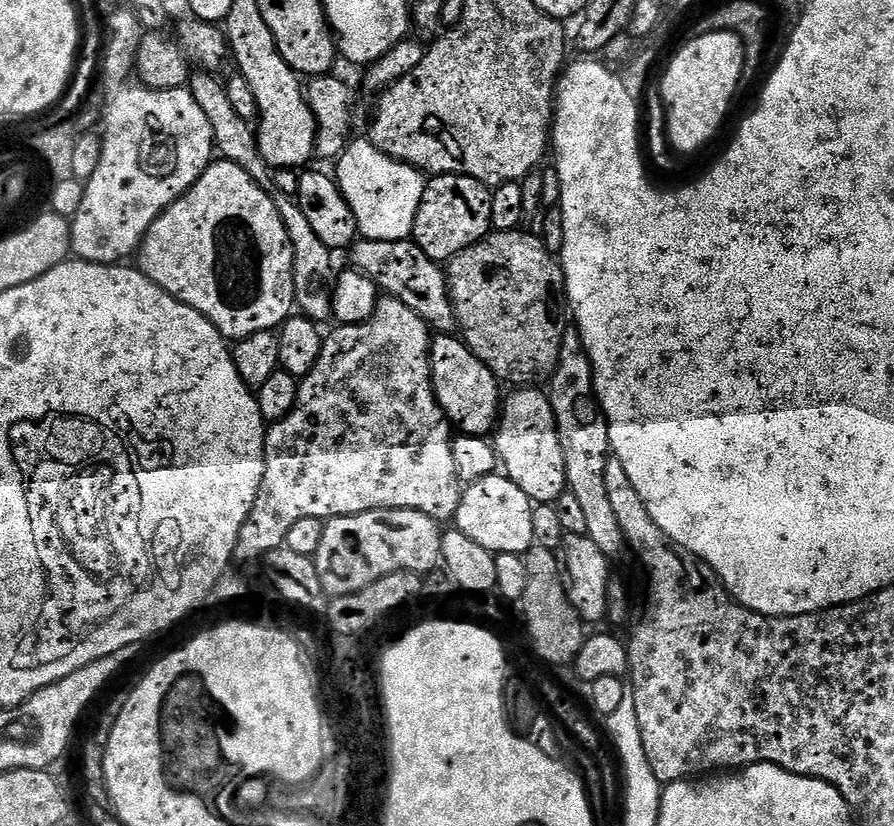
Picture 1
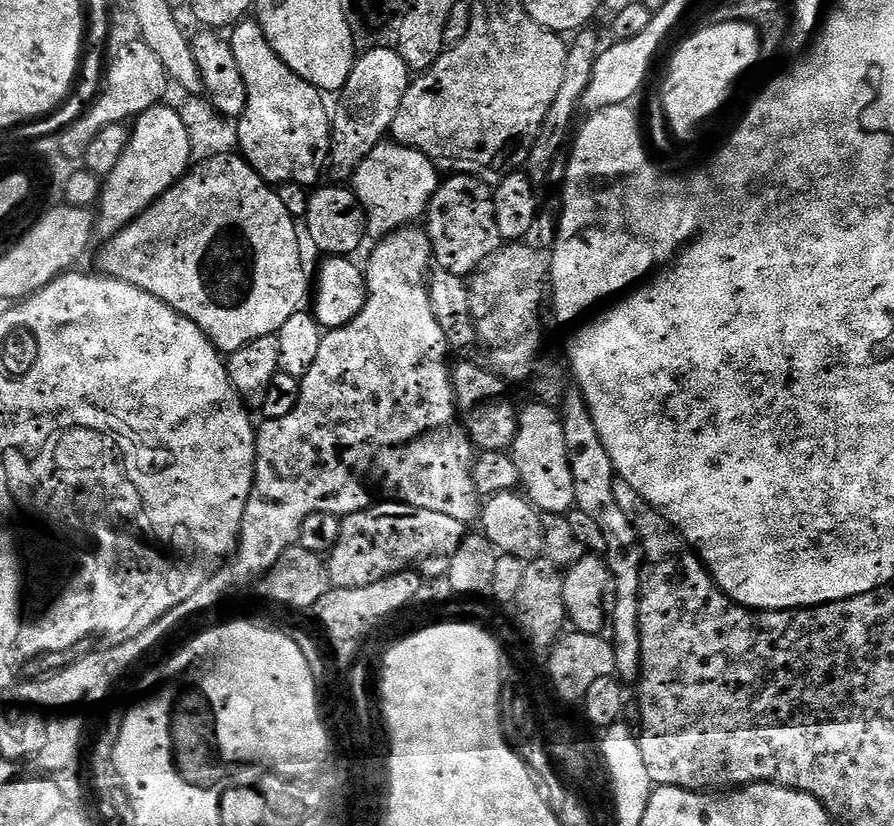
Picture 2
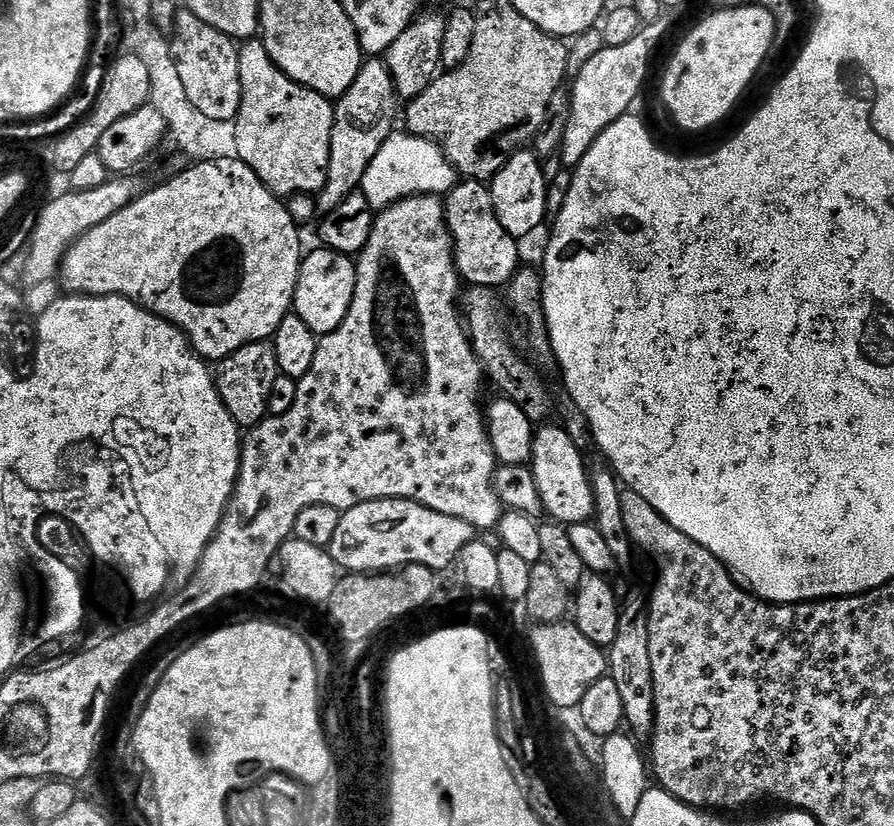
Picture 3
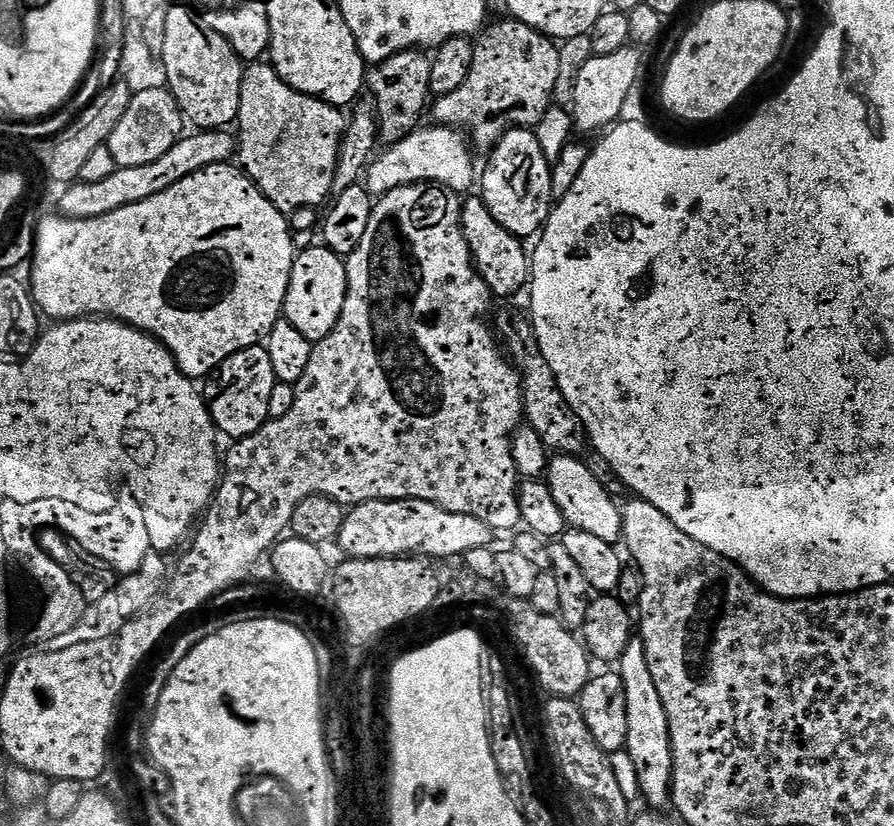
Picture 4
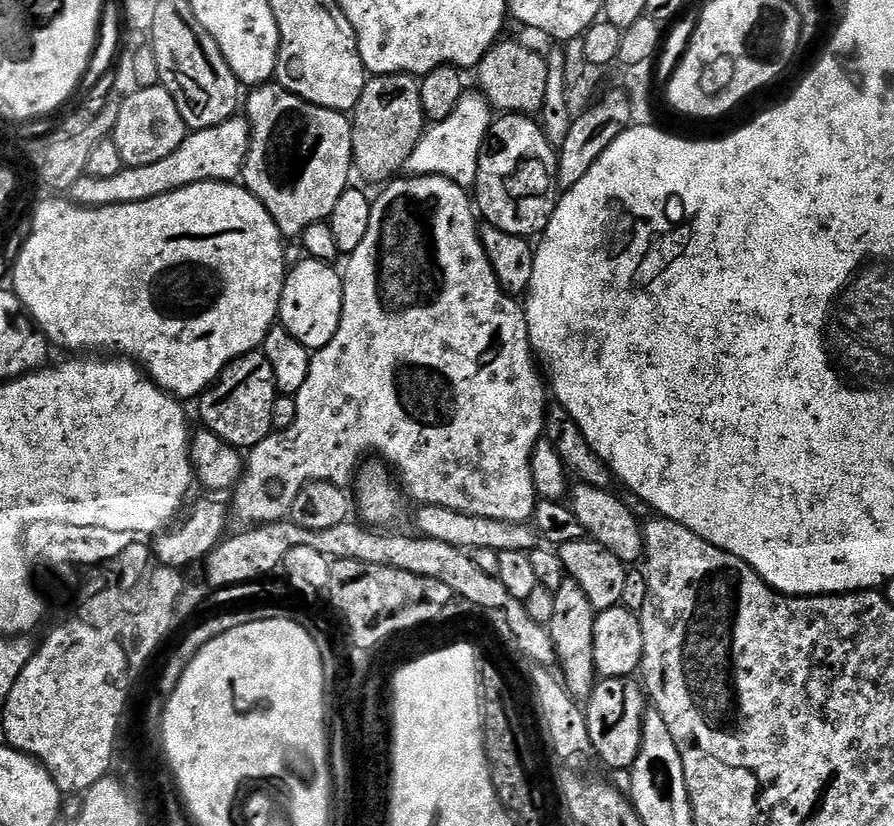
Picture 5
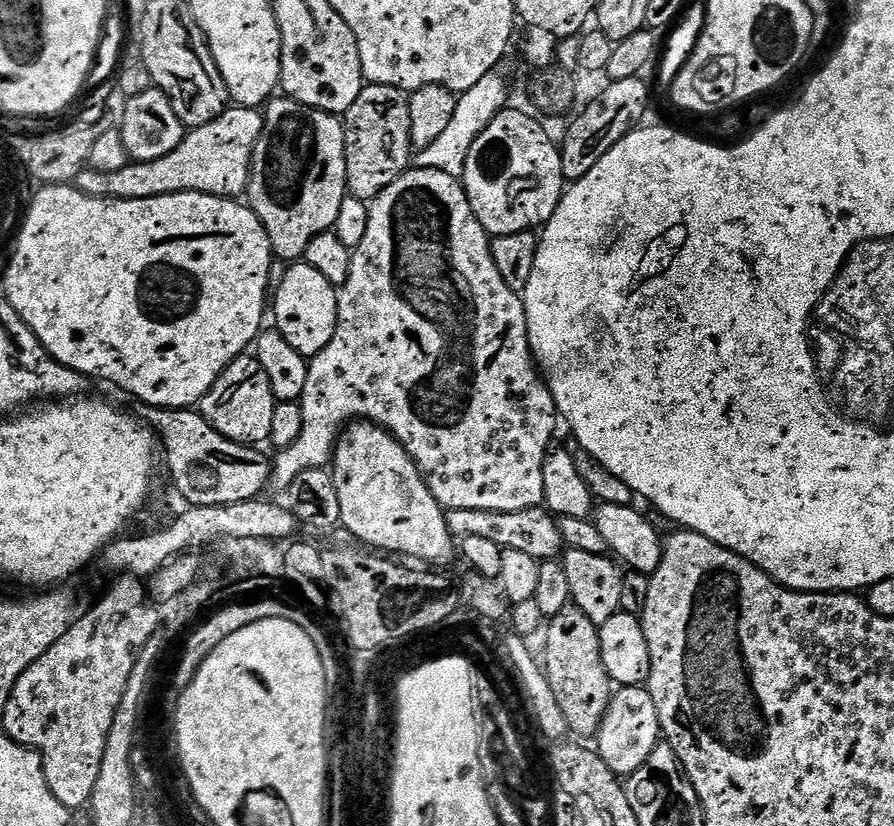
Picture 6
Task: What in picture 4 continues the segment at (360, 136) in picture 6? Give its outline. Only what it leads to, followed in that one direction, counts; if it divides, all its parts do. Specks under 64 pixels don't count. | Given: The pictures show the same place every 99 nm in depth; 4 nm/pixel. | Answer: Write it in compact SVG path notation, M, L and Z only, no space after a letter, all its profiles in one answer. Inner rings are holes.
M413 50L411 52L399 52L398 54L391 56L390 58L386 58L382 61L382 63L377 64L375 66L369 67L366 72L366 80L370 85L370 92L372 88L372 96L376 99L374 102L375 113L379 119L379 139L381 141L386 142L385 145L391 146L397 144L399 140L405 140L411 132L417 131L421 127L420 119L424 116L424 107L427 106L428 100L430 104L430 93L428 91L428 87L430 86L430 66L432 65L432 56L429 55L427 51L424 50Z

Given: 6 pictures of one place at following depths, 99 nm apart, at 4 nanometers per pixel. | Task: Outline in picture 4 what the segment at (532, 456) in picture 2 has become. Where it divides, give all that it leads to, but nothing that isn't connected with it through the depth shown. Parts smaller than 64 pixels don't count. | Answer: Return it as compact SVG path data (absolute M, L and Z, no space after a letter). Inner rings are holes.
M553 455L546 473L548 488L554 494L554 502L558 502L569 529L577 528L586 534L602 538L602 542L619 545L624 534L621 505L612 501L612 496L604 489L603 482L583 464L584 462L577 456Z

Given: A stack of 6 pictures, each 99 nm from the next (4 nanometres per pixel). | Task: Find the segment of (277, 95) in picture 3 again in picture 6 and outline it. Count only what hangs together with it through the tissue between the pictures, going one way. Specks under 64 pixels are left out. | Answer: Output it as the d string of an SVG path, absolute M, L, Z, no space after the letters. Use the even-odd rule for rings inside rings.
M287 98L269 100L262 115L264 129L252 155L252 173L248 179L246 203L262 222L270 238L273 257L277 260L300 262L314 238L335 229L338 210L342 210L342 202L348 195L344 125L339 115Z

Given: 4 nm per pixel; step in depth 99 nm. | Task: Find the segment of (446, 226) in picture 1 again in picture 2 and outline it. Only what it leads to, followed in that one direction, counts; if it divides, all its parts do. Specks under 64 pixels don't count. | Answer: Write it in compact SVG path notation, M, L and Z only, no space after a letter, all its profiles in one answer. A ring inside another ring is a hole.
M452 174L432 195L426 213L426 231L432 243L435 263L455 276L471 277L484 267L502 247L494 214L493 189L477 176Z

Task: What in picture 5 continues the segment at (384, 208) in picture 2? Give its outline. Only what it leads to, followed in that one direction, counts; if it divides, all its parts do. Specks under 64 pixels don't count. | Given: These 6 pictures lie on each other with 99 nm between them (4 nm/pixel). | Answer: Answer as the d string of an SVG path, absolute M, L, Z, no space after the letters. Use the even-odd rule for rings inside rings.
M476 90L465 91L464 97L454 106L454 114L435 121L420 137L418 146L410 154L406 168L414 176L445 176L459 188L471 189L476 183L478 158L492 126L494 109Z

